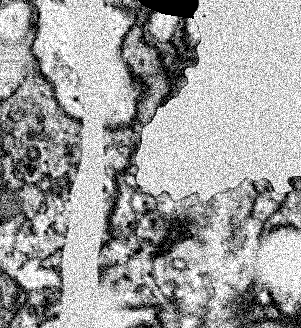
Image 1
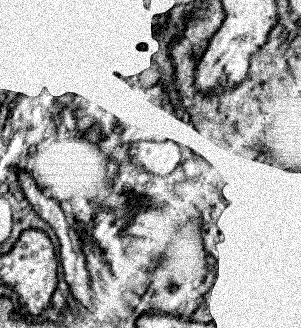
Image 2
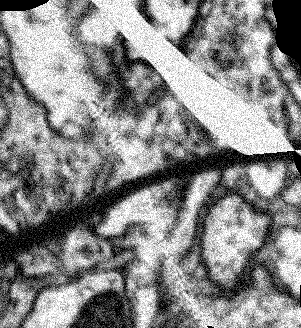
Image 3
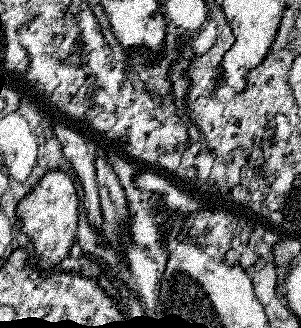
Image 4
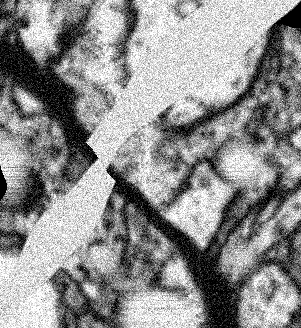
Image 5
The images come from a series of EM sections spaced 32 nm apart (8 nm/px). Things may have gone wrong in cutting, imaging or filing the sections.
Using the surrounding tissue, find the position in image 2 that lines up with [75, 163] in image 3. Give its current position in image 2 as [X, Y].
[218, 113]

